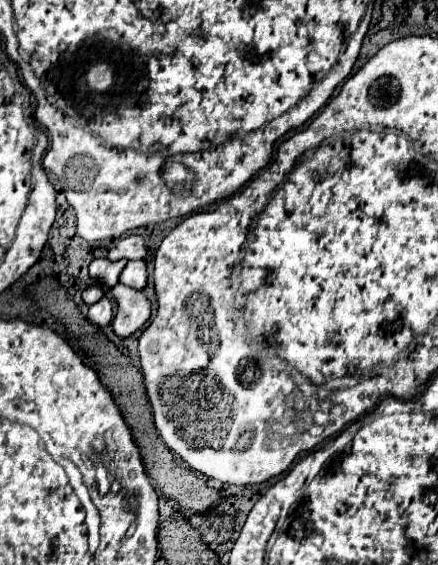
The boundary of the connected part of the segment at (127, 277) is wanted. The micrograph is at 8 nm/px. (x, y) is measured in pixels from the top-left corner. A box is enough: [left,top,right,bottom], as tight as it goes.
[119,261,147,289]

